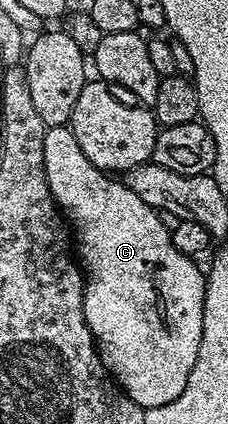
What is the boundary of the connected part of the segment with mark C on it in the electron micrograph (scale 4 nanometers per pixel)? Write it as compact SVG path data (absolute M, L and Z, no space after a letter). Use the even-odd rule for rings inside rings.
M67 126L60 128L46 127L45 137L43 138L43 170L47 174L47 186L53 195L53 201L64 219L67 221L68 227L71 229L72 235L75 237L75 252L79 257L79 263L83 269L85 277L85 293L83 294L83 314L87 326L93 335L93 342L97 346L97 355L101 358L101 364L105 371L109 373L117 382L118 388L122 392L126 392L140 408L158 408L159 406L167 406L167 402L175 402L179 398L179 394L183 394L183 386L187 386L187 378L191 378L191 370L195 366L195 358L199 354L199 346L203 338L203 302L205 301L205 282L206 273L201 272L201 268L196 259L187 254L179 254L179 250L175 250L175 242L170 225L164 224L160 220L158 209L147 206L147 202L143 202L143 198L139 198L139 194L135 194L130 190L128 183L119 181L108 172L101 172L91 162L87 162L87 158L83 154L83 150L79 150L79 142L75 142L75 134Z

